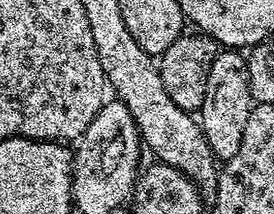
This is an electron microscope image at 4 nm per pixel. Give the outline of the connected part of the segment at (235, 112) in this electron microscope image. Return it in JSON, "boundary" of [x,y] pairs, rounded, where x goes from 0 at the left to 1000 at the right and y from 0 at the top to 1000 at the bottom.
{"boundary":[[[821,224],[766,313],[759,425],[745,439],[745,491],[723,514],[723,561],[774,692],[777,734],[807,757],[869,724],[883,668],[883,612],[898,612],[898,556],[927,486],[920,411],[905,383],[905,271],[858,224]]]}

